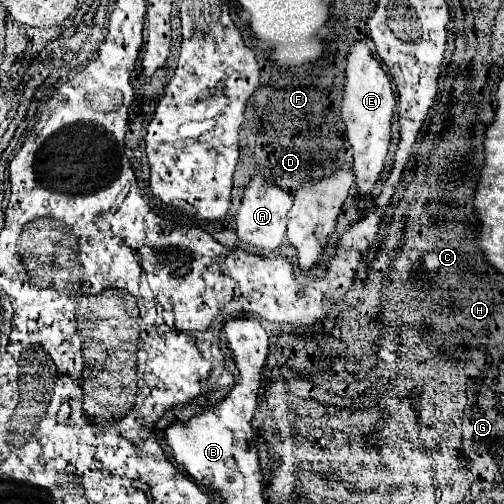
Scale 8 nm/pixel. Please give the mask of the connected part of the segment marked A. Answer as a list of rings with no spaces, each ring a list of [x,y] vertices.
[[[255,176],[249,186],[245,188],[243,202],[237,210],[237,236],[241,242],[253,246],[259,252],[271,252],[279,248],[285,240],[287,232],[287,222],[289,222],[289,208],[293,204],[293,196],[281,190],[279,186],[265,182],[263,176]]]

